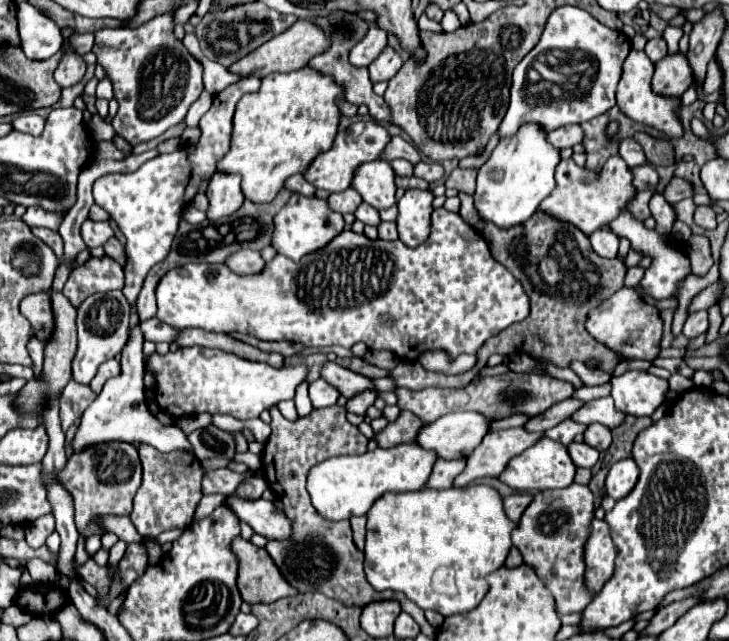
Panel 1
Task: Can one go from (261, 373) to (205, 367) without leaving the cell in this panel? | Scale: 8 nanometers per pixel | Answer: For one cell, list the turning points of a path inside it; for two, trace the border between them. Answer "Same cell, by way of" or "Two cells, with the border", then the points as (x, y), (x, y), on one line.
Same cell, by way of (234, 384)

